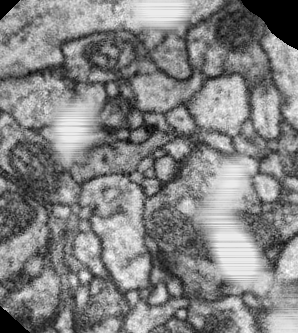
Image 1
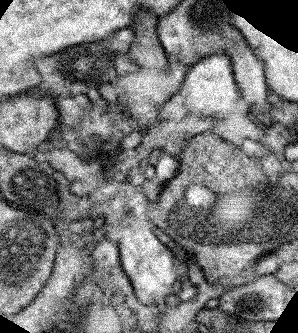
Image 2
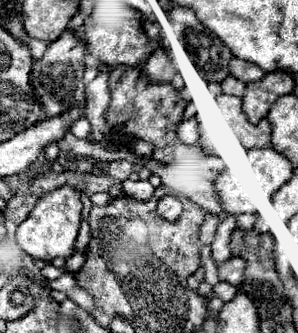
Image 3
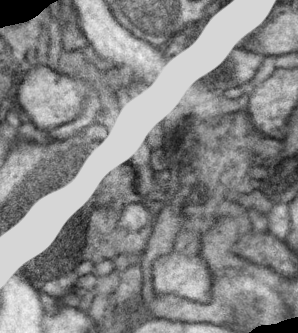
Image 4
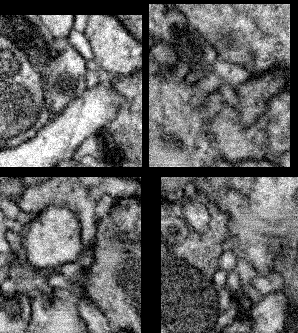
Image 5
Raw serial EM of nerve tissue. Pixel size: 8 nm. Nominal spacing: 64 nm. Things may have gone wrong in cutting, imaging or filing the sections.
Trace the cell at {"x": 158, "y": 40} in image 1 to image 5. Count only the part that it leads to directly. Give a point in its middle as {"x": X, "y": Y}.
{"x": 233, "y": 74}

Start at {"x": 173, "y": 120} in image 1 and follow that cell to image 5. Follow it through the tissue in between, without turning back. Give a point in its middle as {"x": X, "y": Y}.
{"x": 243, "y": 181}

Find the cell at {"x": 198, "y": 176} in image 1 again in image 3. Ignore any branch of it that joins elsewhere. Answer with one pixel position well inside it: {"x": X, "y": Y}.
{"x": 135, "y": 269}

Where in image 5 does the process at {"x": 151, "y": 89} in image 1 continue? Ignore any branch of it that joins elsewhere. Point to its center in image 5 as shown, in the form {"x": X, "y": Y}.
{"x": 237, "y": 144}

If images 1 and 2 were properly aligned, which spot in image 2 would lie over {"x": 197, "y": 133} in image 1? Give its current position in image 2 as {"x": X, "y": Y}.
{"x": 189, "y": 124}

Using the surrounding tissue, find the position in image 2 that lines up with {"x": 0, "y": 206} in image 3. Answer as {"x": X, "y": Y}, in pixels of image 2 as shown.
{"x": 107, "y": 300}

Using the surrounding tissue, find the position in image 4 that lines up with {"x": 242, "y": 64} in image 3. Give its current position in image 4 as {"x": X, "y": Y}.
{"x": 282, "y": 217}

